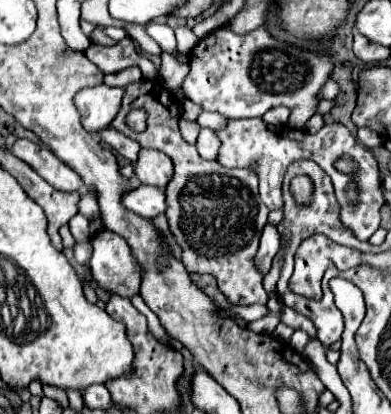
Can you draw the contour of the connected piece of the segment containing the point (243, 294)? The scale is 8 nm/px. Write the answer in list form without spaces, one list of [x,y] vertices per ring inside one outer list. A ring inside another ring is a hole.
[[[143,79],[143,83],[133,83],[125,89],[123,107],[111,127],[135,139],[141,147],[159,149],[171,157],[175,173],[165,187],[165,215],[175,243],[183,249],[181,261],[187,273],[215,277],[219,291],[233,305],[267,305],[269,297],[261,283],[263,277],[259,277],[259,271],[255,271],[251,263],[269,213],[269,209],[259,203],[257,177],[251,169],[225,169],[217,161],[201,159],[195,145],[185,143],[179,135],[179,109],[175,95],[171,95],[159,81]],[[133,109],[143,109],[147,113],[147,127],[141,133],[135,133],[125,121]]]

